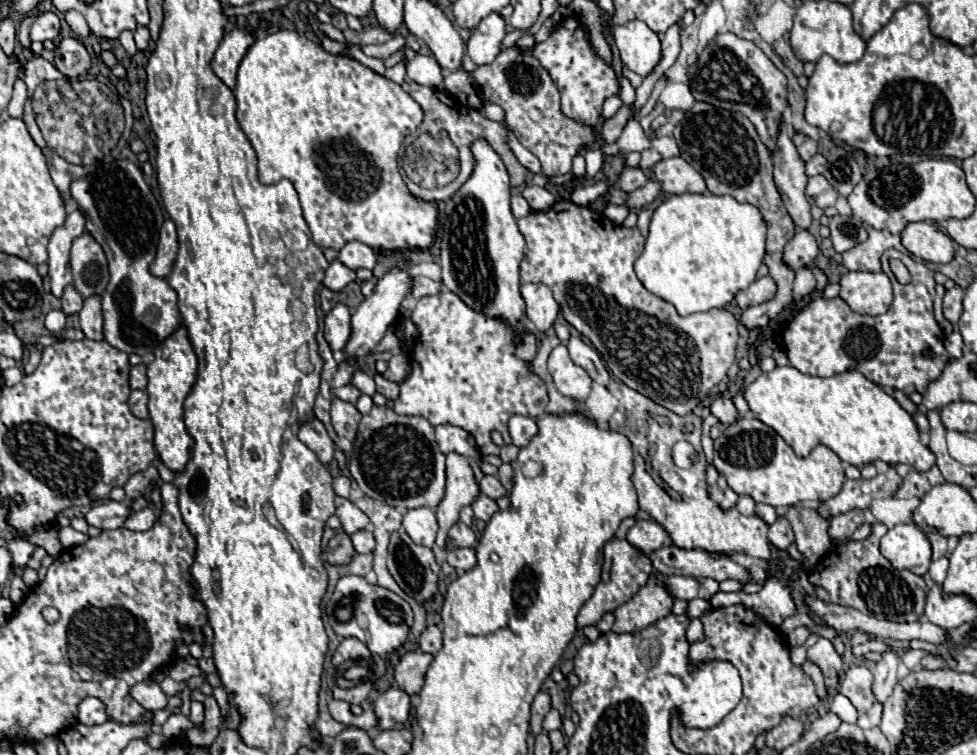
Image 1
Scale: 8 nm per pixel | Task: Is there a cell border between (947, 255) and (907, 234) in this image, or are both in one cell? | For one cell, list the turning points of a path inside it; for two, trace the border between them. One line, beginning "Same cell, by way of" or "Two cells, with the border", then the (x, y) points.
Same cell, by way of (938, 252)

